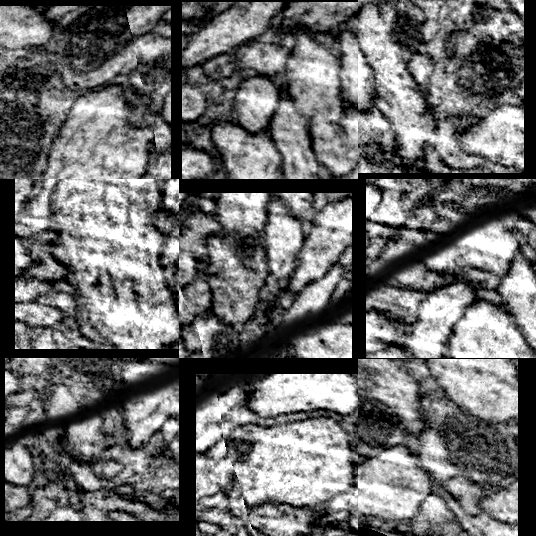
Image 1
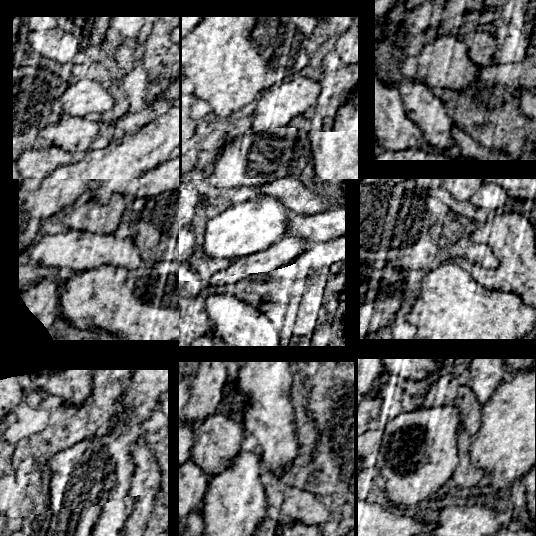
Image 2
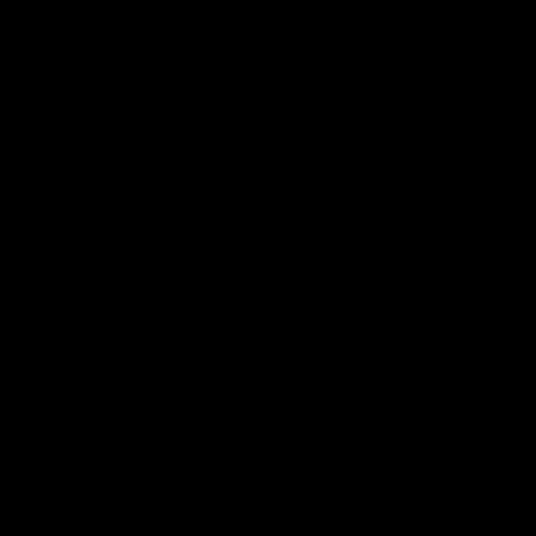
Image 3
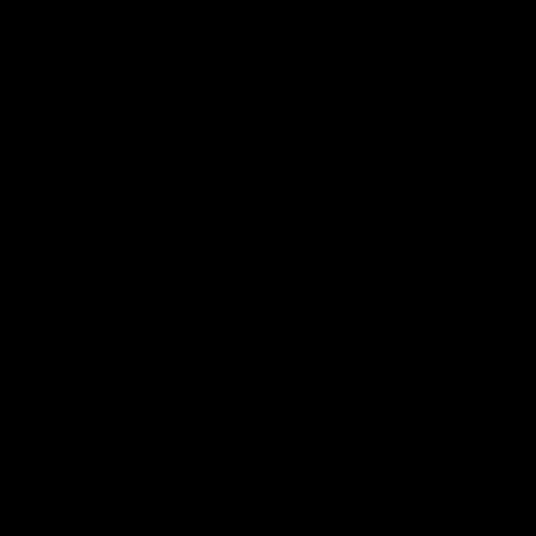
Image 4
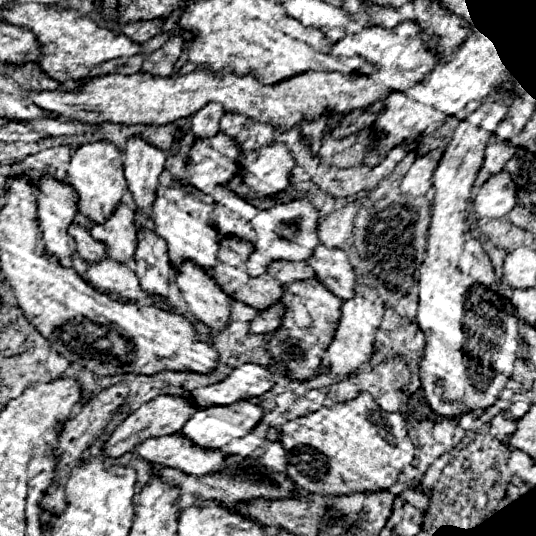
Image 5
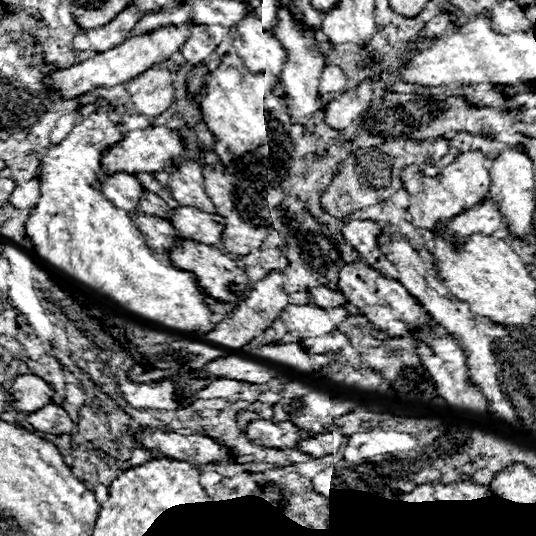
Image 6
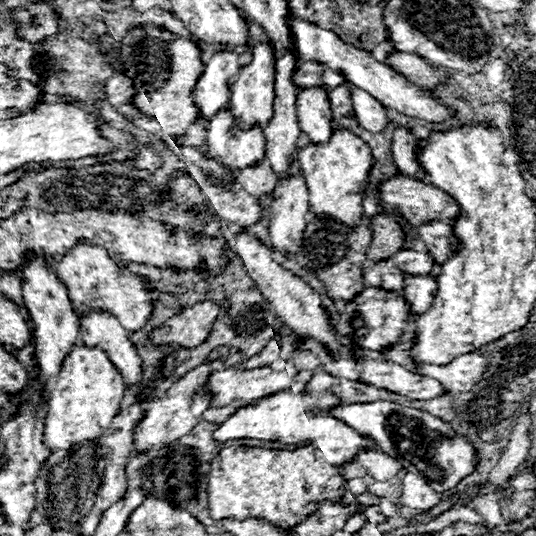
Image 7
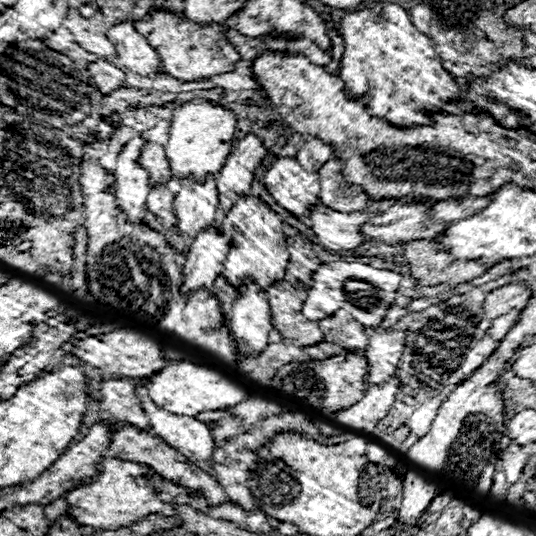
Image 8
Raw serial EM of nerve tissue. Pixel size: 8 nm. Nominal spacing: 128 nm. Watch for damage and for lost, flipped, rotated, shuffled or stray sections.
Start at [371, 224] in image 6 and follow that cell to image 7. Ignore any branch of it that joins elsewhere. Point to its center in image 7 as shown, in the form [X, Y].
[188, 329]

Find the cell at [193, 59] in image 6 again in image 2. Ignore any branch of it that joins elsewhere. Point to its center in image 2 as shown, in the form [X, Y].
[491, 195]

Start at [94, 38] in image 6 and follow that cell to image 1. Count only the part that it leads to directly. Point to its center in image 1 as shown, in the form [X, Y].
[147, 49]

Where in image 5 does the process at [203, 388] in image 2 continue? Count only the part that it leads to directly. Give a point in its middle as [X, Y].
[153, 270]

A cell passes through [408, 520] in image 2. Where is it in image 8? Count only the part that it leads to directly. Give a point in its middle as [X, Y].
[517, 222]

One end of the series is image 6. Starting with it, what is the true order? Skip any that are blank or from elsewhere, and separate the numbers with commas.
6, 7, 1, 5, 8, 2

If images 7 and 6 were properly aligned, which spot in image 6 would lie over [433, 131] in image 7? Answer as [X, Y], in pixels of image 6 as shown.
[137, 78]

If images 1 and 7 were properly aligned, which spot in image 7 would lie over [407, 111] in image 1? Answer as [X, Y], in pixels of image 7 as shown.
[131, 117]

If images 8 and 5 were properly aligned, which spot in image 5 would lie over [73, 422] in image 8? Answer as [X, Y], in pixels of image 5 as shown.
[122, 518]

